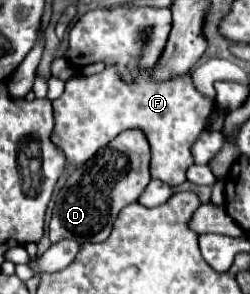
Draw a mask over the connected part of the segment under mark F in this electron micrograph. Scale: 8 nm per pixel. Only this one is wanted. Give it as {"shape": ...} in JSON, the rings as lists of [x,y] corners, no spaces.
{"shape":[[[105,66],[99,74],[75,76],[65,82],[63,96],[53,100],[53,142],[63,148],[71,164],[81,166],[123,130],[135,128],[145,134],[151,146],[151,178],[171,186],[179,186],[187,180],[185,172],[193,164],[191,146],[205,130],[217,104],[195,90],[191,72],[169,80],[155,80],[153,70],[155,66],[139,70],[131,84],[119,76],[117,66]]]}

